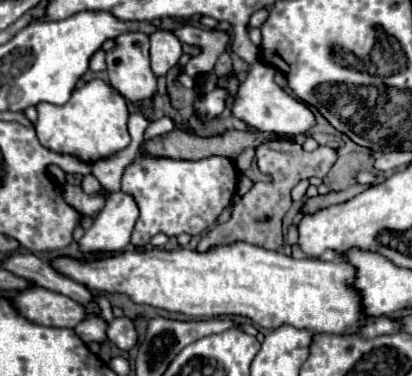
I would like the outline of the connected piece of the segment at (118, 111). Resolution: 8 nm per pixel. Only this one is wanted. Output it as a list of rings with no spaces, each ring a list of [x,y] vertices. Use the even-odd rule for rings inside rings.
[[[99,78],[79,86],[71,94],[67,104],[55,106],[41,102],[37,104],[37,112],[39,118],[35,124],[35,132],[41,146],[59,154],[69,154],[85,164],[95,164],[97,160],[115,156],[131,142],[127,128],[129,120],[127,102],[117,90],[111,88],[111,84]]]

